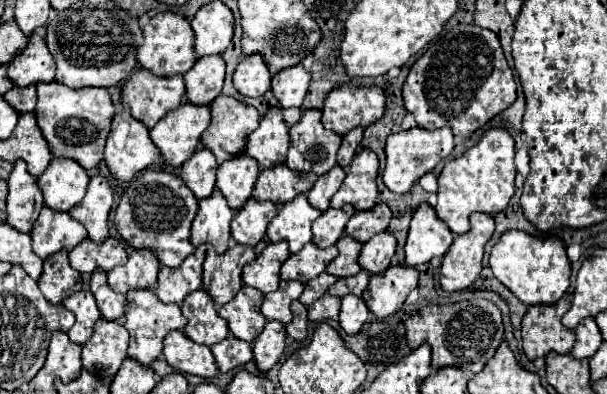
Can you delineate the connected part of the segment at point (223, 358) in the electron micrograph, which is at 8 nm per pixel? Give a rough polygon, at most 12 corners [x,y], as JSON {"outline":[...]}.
{"outline":[[234,336],[212,346],[220,372],[252,360],[252,346]]}

